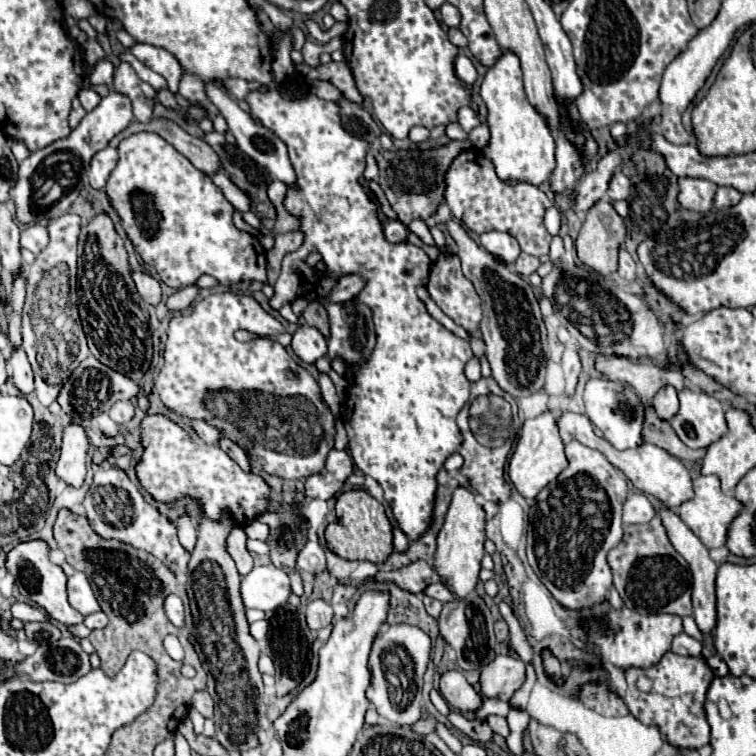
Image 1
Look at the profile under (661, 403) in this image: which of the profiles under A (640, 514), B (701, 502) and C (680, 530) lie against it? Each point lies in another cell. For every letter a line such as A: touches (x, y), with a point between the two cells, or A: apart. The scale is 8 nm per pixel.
A: apart
B: apart
C: apart

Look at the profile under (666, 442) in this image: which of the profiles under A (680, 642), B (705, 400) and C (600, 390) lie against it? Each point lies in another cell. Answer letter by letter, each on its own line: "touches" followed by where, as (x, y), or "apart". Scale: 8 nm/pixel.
A: apart
B: touches (682, 440)
C: touches (642, 421)

